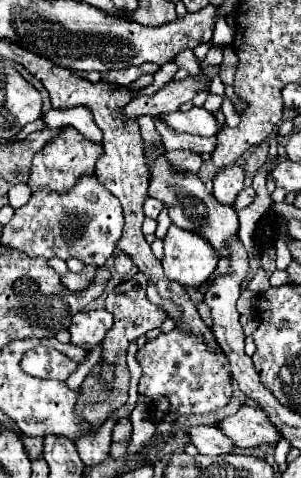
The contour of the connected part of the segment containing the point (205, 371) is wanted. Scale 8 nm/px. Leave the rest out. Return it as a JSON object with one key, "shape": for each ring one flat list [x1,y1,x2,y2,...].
{"shape":[[175,328,169,334,159,334,149,340,137,352,137,360,143,366,139,394,145,396,149,406,153,406,159,396,167,396,171,402,171,412,203,414,225,406,231,398,229,362,223,352,207,352,201,336,185,334]]}

